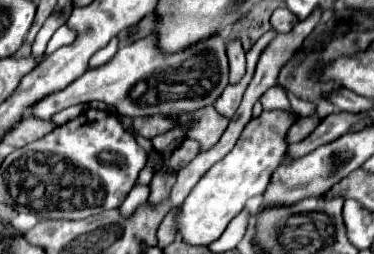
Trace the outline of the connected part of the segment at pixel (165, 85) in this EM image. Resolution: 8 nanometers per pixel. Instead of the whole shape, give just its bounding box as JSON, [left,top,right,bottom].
[30,36,228,120]

